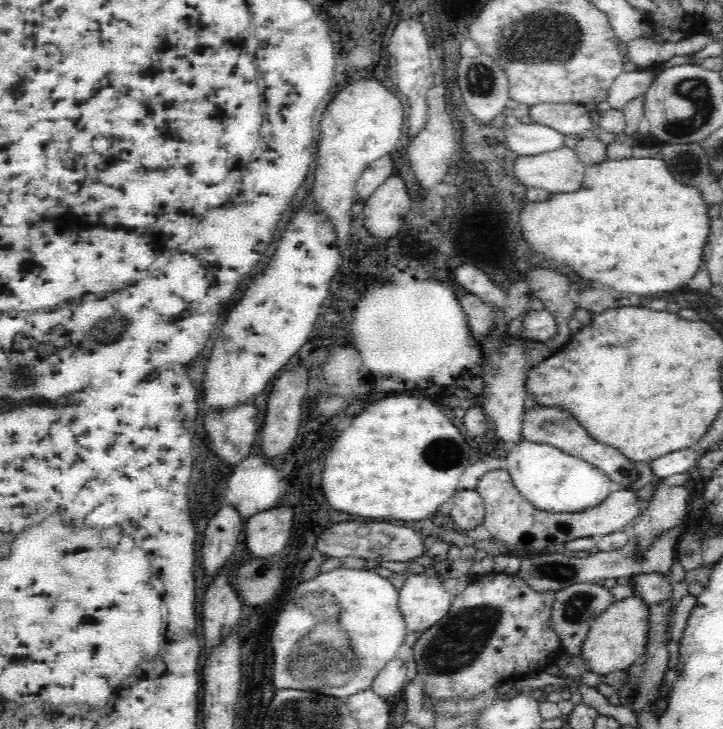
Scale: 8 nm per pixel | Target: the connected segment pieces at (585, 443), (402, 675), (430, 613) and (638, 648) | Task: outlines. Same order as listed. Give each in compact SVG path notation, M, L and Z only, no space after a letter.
M534 407L524 412L522 420L522 436L528 442L550 444L576 458L581 458L599 468L617 487L625 488L640 478L635 463L626 458L613 446L608 446L595 438L567 410L560 407Z
M396 656L389 660L386 666L376 675L371 689L380 698L389 700L390 696L396 696L398 692L402 692L406 683L406 663Z
M407 575L398 597L407 630L418 633L436 624L448 614L451 599L439 577Z
M633 593L624 600L612 602L593 620L581 644L582 658L589 671L600 676L624 673L644 653L649 628L649 607L638 594Z

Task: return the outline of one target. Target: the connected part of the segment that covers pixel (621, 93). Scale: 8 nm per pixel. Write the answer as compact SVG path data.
M651 67L641 72L622 72L608 88L609 105L614 110L622 110L634 97L644 95L655 78Z

